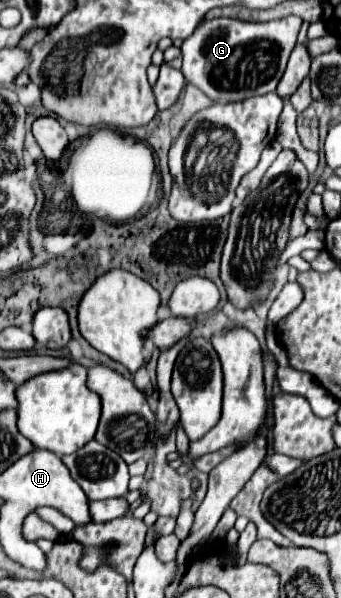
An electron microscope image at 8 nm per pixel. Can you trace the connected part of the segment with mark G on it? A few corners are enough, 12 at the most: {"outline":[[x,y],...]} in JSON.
{"outline":[[300,17],[212,19],[182,75],[214,103],[276,89]]}

